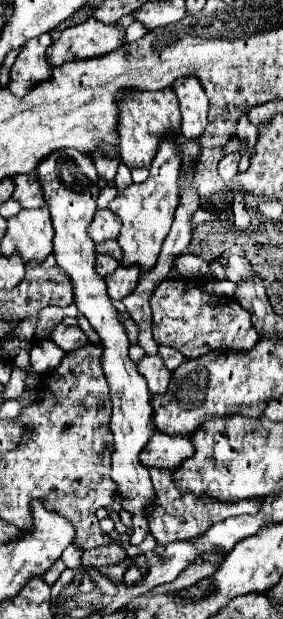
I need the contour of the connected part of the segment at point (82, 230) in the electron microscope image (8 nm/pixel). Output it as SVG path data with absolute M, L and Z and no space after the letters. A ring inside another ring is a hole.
M71 148L59 150L47 156L37 166L37 172L45 192L45 200L49 204L53 228L55 228L55 238L53 238L55 260L67 272L69 280L73 280L73 302L79 314L89 320L89 324L95 328L95 332L101 338L101 346L103 346L101 368L109 382L111 402L113 402L111 432L115 436L115 452L111 456L111 478L119 486L119 494L123 498L121 502L123 510L127 510L133 518L133 532L129 542L137 546L149 534L149 518L145 516L145 512L149 512L149 504L153 504L153 484L149 478L149 470L139 462L139 452L145 448L145 444L149 442L149 436L153 436L155 432L151 422L153 410L149 404L151 394L145 384L145 378L137 372L137 364L129 358L129 352L127 352L129 340L119 320L119 314L111 304L105 280L95 272L95 242L89 240L87 228L97 210L99 174L93 166L91 156L75 152Z

